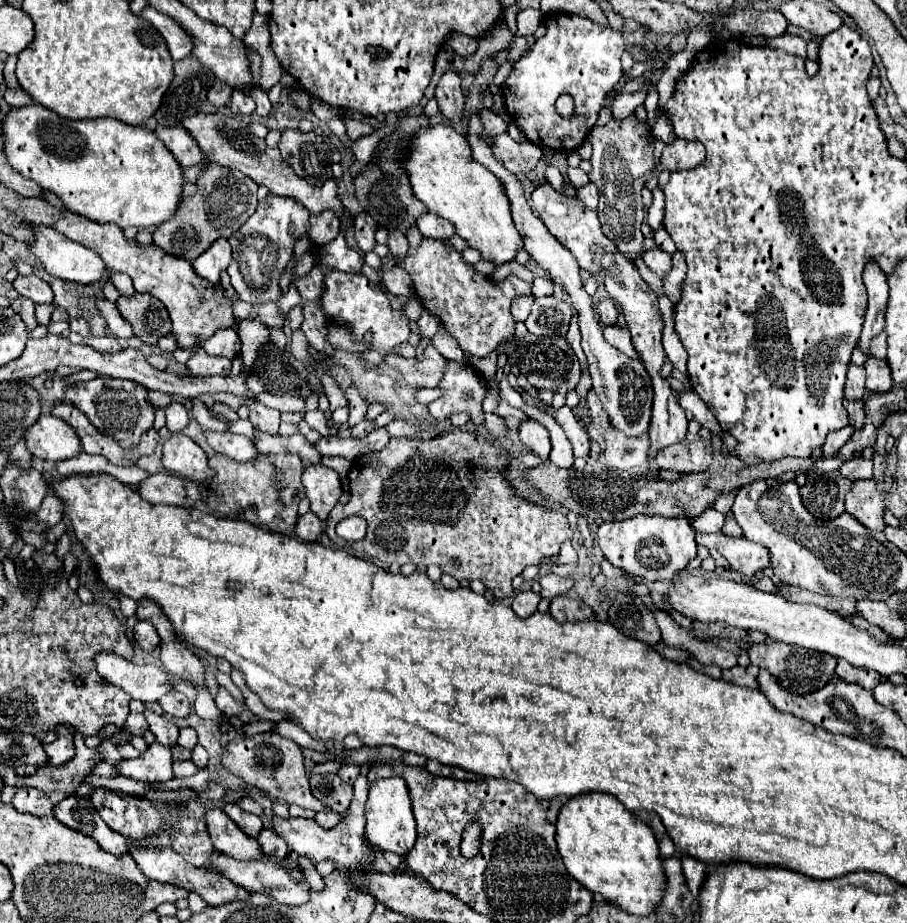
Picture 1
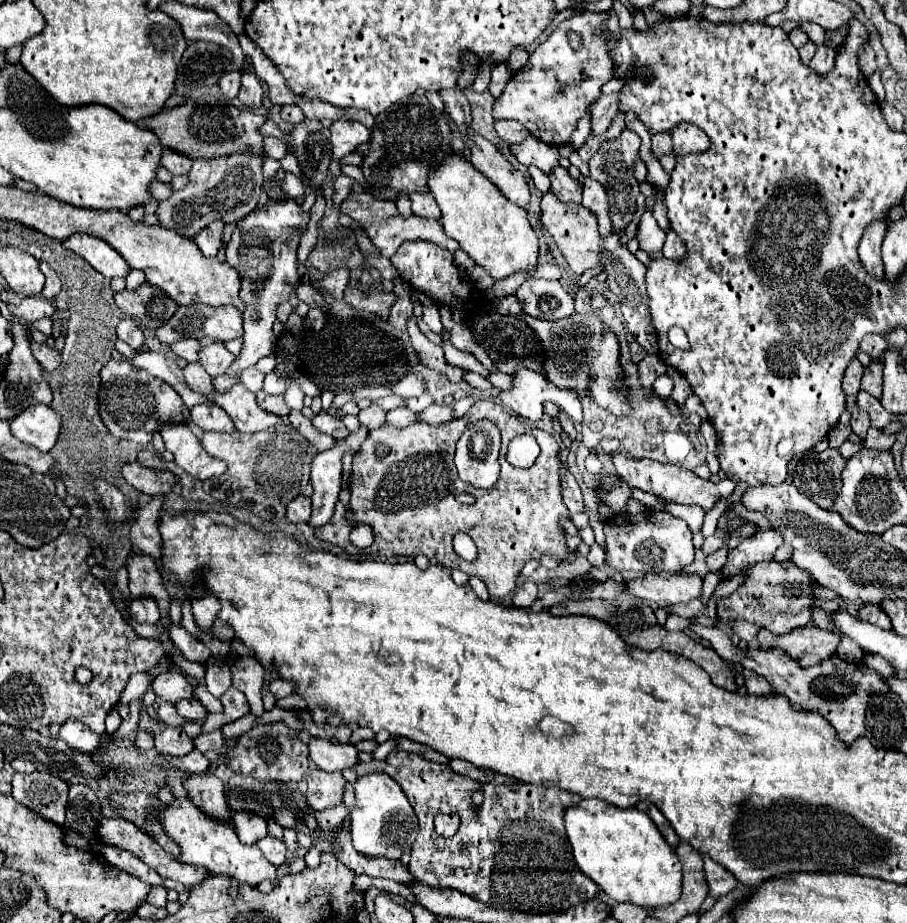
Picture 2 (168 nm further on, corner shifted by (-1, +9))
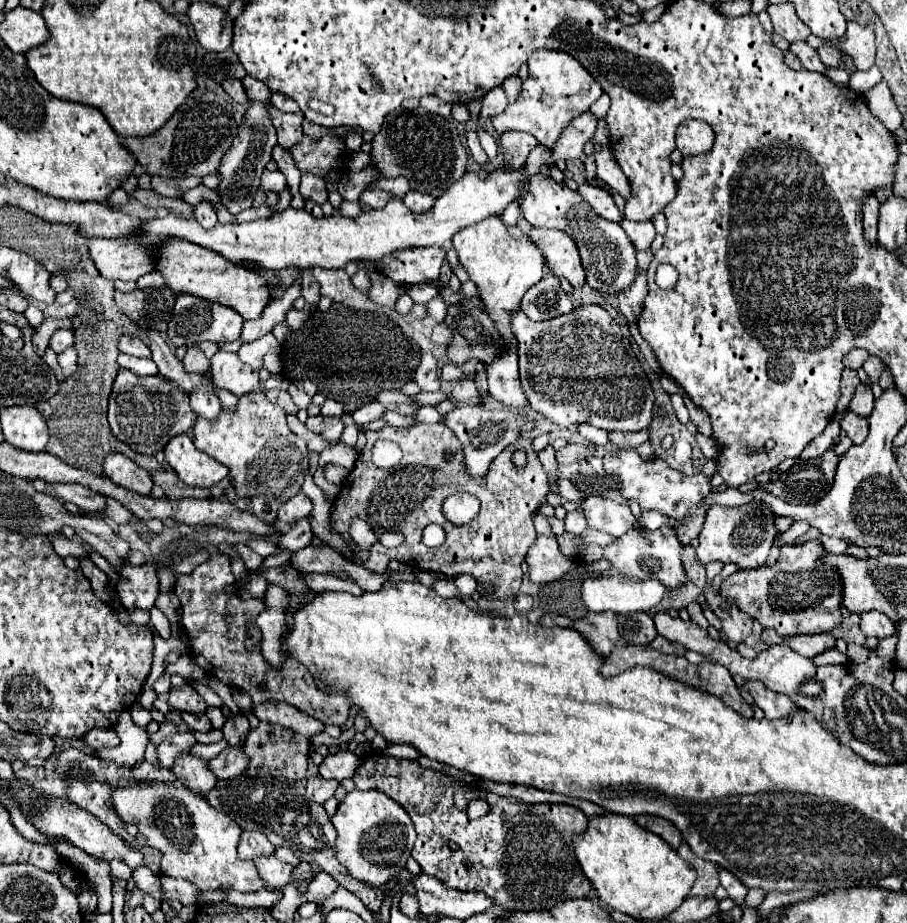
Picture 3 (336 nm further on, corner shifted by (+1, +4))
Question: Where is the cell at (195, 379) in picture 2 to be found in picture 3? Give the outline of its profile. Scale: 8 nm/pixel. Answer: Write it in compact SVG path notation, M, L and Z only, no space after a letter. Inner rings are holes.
M191 345L187 349L187 355L183 357L183 367L189 373L205 373L209 369L209 359L201 353L201 349Z

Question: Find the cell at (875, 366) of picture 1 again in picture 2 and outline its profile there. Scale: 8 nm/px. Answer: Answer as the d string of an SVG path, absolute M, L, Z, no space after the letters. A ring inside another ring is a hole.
M873 360L873 362L871 362L871 366L869 366L869 368L865 370L865 374L863 374L861 390L865 390L865 392L869 392L871 396L879 398L879 396L881 396L881 382L883 382L881 372L883 372L883 364Z

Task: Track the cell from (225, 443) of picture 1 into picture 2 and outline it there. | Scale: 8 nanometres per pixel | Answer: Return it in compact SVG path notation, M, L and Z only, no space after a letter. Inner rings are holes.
M197 404L191 408L191 420L201 426L203 430L211 432L227 432L235 430L231 418L227 418L227 412L221 410L215 404Z

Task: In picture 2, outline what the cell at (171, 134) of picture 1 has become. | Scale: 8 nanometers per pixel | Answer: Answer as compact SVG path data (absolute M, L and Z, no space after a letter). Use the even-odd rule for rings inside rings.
M163 150L163 156L161 156L161 166L167 168L173 176L179 176L179 174L187 174L191 170L191 158L183 158L181 154L171 154L171 150Z

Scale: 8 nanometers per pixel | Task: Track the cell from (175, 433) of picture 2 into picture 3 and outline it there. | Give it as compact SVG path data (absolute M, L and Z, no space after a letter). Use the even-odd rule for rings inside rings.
M177 435L177 439L169 441L165 445L165 459L179 479L191 487L211 487L229 473L225 465L201 453L189 435Z

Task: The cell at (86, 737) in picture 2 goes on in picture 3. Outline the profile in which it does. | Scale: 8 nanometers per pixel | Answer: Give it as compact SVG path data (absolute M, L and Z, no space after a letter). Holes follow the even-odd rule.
M93 729L93 731L87 731L83 737L81 737L83 745L87 745L89 749L93 751L99 751L99 749L111 749L111 747L117 747L119 745L119 737L113 729Z

